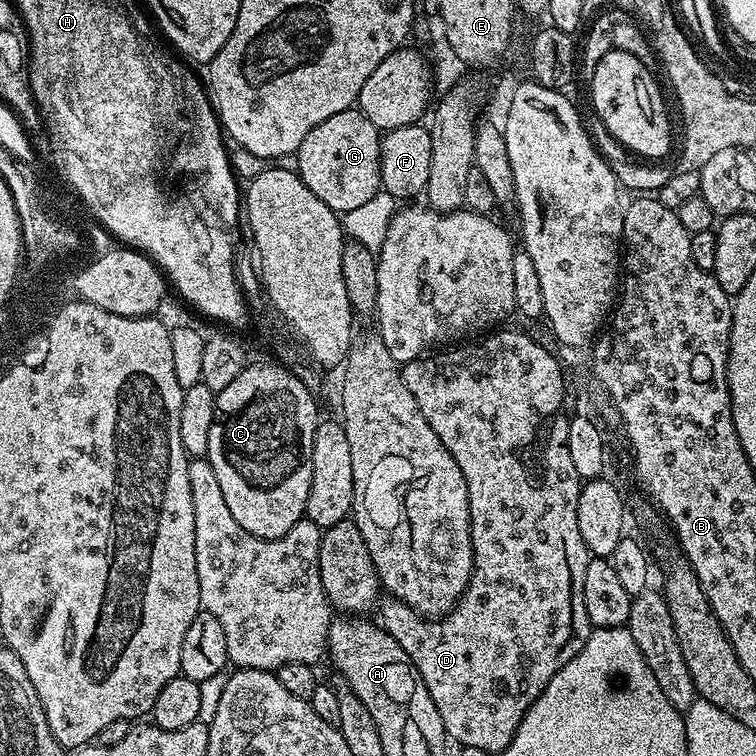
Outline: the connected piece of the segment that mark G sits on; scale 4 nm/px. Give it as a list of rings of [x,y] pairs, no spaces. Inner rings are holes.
[[[359,107],[347,108],[342,110],[342,114],[334,114],[334,118],[326,118],[326,122],[314,126],[314,130],[310,130],[310,134],[306,134],[306,138],[302,138],[302,146],[298,146],[298,150],[294,153],[295,171],[300,173],[302,182],[306,182],[309,190],[318,194],[318,198],[322,198],[322,202],[326,202],[326,206],[330,206],[330,210],[334,210],[338,214],[345,214],[364,205],[381,191],[381,139],[381,129],[376,128],[374,122],[370,122],[370,118],[366,118],[366,114],[360,112]]]

